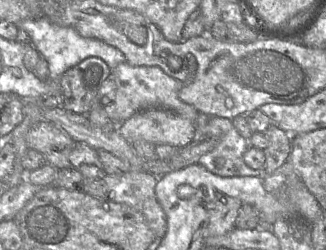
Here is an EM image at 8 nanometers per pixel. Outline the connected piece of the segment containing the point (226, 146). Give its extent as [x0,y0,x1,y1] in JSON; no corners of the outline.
[193,113,262,177]

